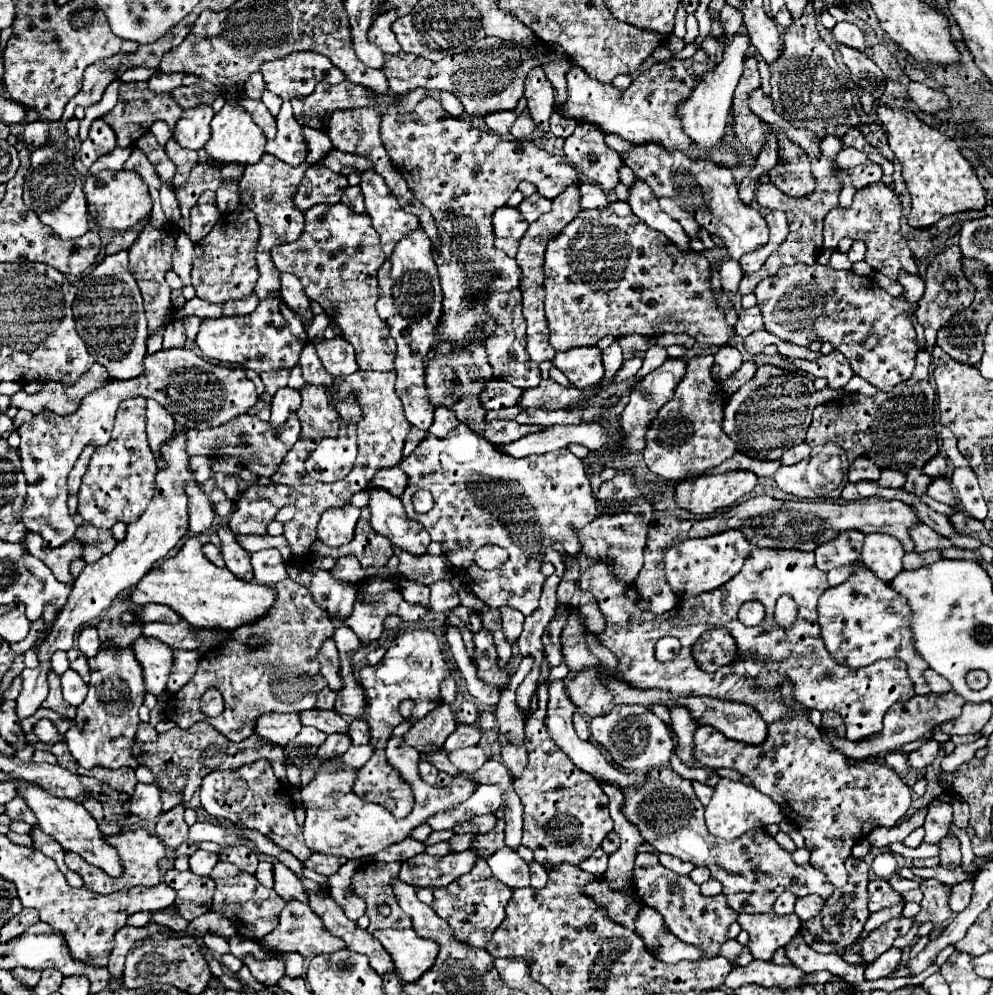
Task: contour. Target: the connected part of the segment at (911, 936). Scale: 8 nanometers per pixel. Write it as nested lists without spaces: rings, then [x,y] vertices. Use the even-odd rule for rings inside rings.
[[[914,923],[914,927],[912,927],[912,929],[910,929],[906,935],[898,937],[898,939],[894,941],[894,945],[892,945],[892,947],[896,947],[896,949],[906,949],[906,947],[910,947],[910,945],[912,945],[912,943],[918,939],[918,937],[916,937],[918,927],[920,927],[920,925],[916,925],[916,923]]]

